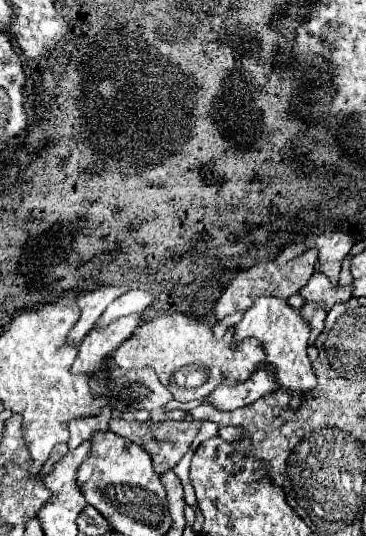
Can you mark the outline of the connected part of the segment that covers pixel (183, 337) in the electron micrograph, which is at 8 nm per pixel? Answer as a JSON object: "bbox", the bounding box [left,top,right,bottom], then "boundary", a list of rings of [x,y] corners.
{"bbox":[112,314,264,396],"boundary":[[[164,314],[136,328],[136,332],[118,346],[118,352],[112,352],[112,362],[118,368],[152,368],[168,388],[198,388],[200,394],[206,396],[219,384],[234,385],[248,380],[264,362],[264,350],[256,340],[234,344],[232,332],[234,328],[230,328],[222,340],[216,340],[212,328],[194,316]]]}

